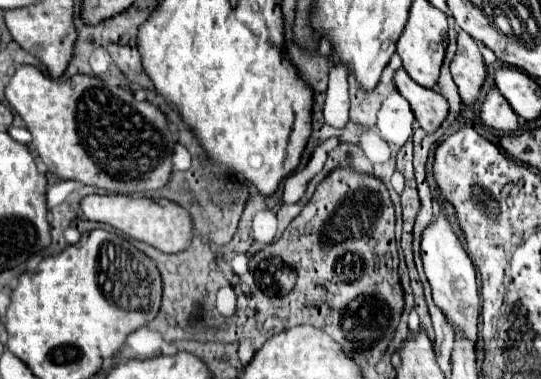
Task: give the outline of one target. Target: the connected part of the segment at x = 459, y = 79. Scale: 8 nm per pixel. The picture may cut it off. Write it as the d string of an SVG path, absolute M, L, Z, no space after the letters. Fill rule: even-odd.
M458 32L458 52L450 64L450 70L464 106L474 106L486 82L486 64L478 42L466 32Z

